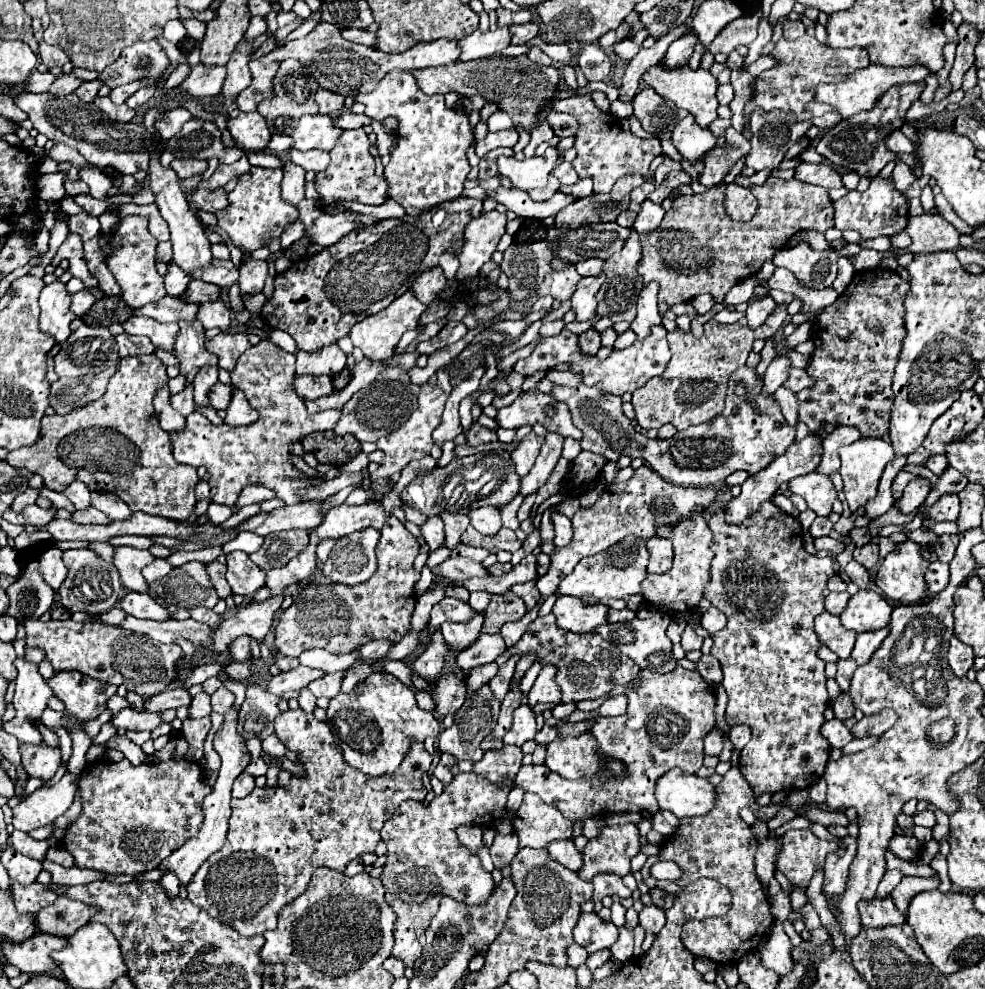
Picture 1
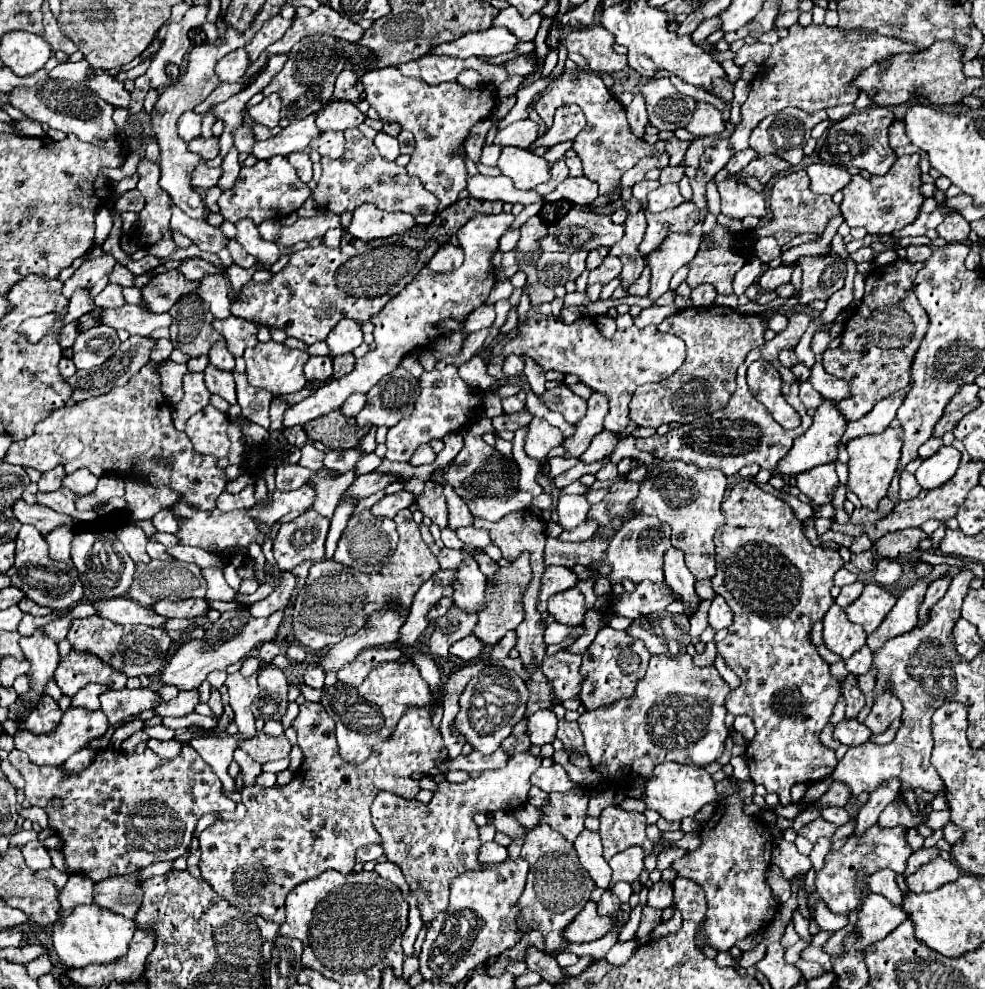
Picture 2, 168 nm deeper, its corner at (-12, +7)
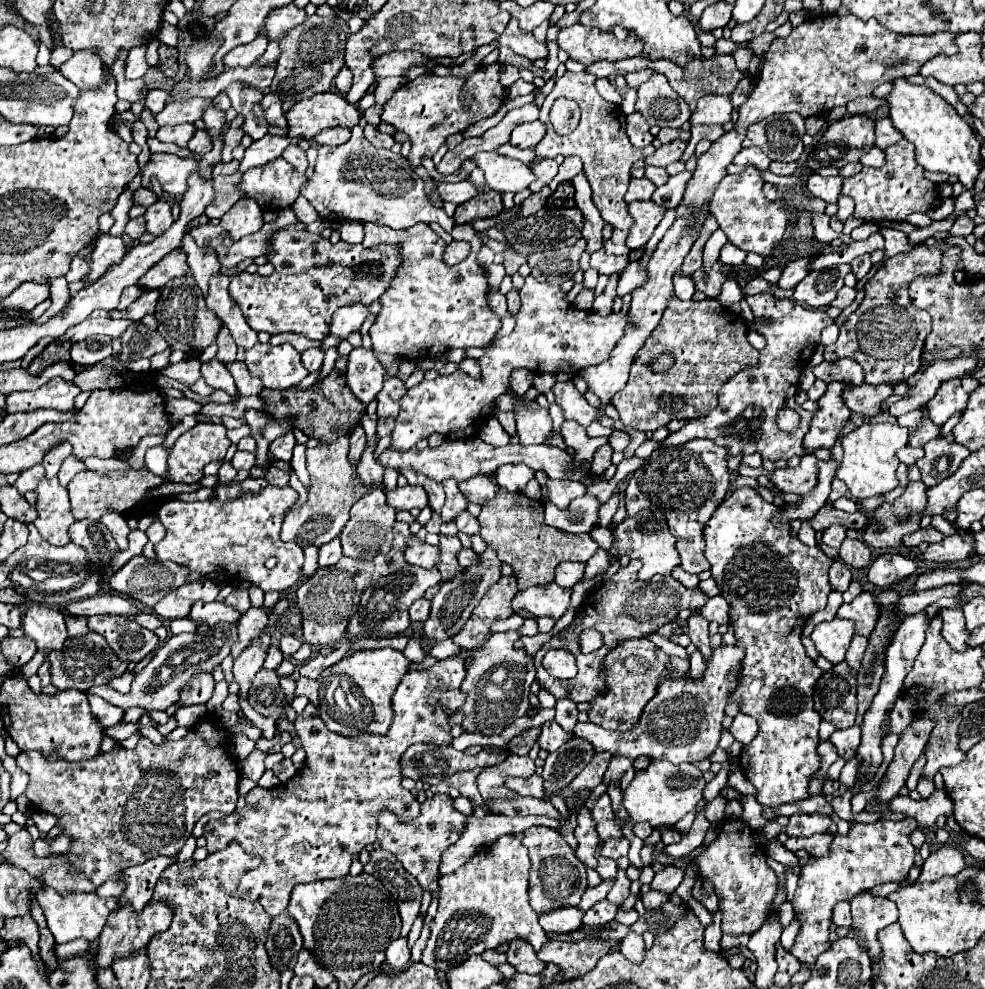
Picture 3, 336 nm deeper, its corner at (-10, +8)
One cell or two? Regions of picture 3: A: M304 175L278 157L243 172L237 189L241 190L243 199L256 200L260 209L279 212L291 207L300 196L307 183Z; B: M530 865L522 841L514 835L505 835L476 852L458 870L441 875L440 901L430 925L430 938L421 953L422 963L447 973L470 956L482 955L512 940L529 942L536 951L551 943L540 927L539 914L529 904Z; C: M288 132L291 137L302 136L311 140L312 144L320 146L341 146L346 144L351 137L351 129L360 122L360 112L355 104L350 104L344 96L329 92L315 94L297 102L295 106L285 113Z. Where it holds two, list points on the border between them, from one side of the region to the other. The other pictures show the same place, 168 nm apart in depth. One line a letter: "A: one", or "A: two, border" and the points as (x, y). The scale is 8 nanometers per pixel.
A: one
B: one
C: two, border (350, 129), (339, 126), (328, 127), (320, 131), (311, 141)

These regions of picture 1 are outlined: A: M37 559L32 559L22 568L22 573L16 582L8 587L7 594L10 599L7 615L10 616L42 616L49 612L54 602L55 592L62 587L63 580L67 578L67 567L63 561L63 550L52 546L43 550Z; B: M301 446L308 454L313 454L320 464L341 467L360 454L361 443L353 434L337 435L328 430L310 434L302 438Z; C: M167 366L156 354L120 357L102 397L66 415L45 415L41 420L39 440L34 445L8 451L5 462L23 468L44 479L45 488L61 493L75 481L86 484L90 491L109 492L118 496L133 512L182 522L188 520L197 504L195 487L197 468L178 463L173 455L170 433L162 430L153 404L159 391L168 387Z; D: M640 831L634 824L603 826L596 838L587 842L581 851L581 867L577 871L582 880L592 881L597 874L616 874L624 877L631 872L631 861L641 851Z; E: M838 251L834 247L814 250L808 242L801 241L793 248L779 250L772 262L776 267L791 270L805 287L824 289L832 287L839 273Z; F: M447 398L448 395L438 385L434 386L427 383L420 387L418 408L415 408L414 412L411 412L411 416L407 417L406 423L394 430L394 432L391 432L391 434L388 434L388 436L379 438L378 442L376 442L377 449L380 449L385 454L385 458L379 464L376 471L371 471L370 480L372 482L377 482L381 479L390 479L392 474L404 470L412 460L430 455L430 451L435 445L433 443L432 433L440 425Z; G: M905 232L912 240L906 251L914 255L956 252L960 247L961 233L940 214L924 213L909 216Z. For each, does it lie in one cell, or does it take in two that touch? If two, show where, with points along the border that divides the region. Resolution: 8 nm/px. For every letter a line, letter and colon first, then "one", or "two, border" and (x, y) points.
A: two, border (37, 559), (39, 574), (54, 592)
B: one
C: one
D: one
E: one
F: one
G: one

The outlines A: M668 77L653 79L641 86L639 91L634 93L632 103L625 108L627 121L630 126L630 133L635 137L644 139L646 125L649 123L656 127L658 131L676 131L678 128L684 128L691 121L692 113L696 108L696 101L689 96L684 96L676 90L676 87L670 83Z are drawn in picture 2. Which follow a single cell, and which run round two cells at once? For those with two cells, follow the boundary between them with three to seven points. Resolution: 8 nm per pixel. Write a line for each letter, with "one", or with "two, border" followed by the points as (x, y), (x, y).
A: two, border (638, 91), (644, 101), (649, 122)

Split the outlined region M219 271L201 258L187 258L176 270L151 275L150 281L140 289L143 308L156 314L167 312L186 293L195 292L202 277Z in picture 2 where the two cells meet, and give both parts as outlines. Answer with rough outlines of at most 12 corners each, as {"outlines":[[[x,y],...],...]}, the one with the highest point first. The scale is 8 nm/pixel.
{"outlines":[[[187,258],[175,270],[186,281],[199,281],[219,273],[215,265],[201,258]],[[174,269],[151,275],[140,289],[143,308],[167,312],[197,281]]]}

